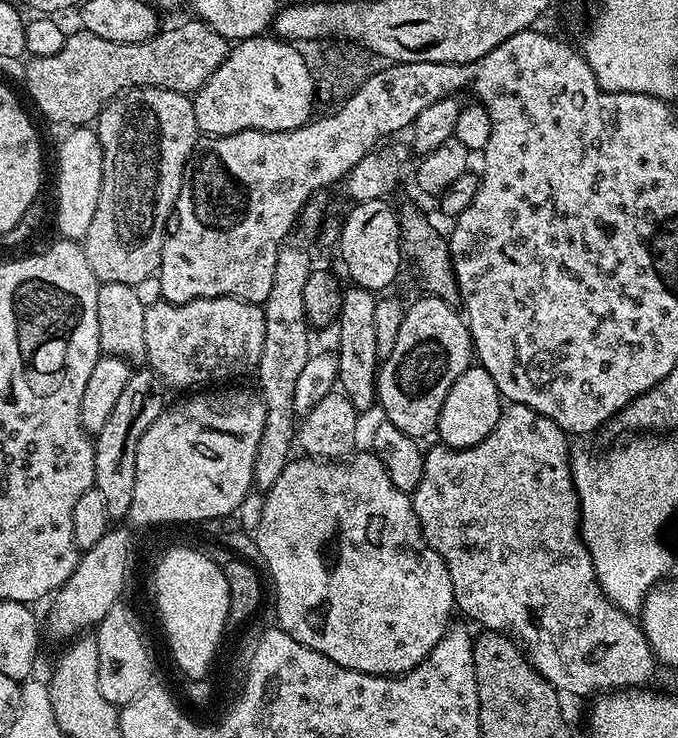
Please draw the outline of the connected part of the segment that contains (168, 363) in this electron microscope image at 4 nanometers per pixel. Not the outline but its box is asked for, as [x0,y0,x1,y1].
[145,296,266,390]

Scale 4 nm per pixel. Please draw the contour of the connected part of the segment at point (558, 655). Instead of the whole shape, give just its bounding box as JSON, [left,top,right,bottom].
[410,403,658,698]

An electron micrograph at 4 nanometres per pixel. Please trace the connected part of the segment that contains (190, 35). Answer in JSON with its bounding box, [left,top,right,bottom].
[24,18,230,126]

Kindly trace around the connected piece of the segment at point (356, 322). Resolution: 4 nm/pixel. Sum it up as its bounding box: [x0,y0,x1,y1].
[334,286,378,414]

